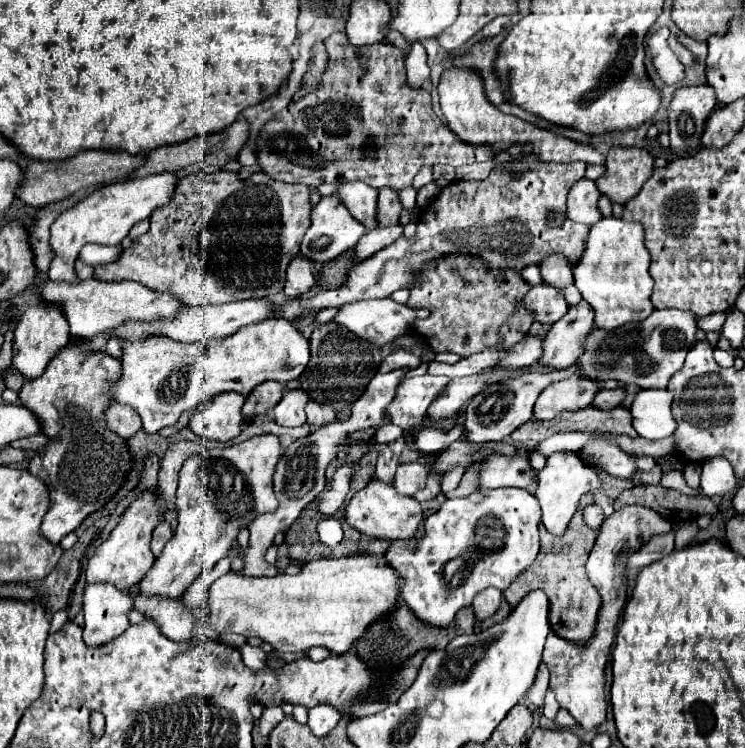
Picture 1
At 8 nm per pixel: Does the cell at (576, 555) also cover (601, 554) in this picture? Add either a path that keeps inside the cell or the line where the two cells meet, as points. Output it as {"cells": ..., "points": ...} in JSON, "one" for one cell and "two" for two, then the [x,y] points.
{"cells":"two","points":[[592,634],[601,605],[601,595],[596,587],[590,583],[585,566],[589,552],[595,543],[597,532]]}

